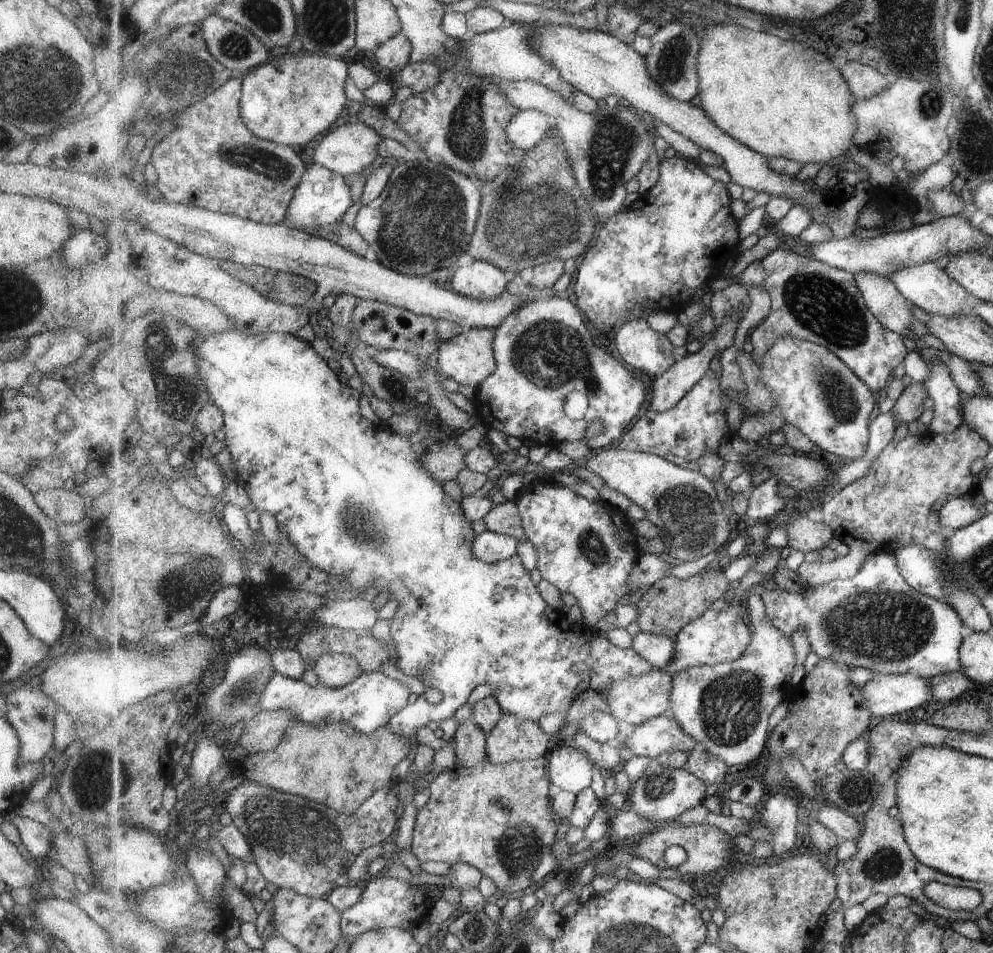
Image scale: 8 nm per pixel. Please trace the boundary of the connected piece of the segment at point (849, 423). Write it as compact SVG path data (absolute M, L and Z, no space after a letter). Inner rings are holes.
M781 336L767 352L763 360L761 380L771 388L775 398L775 413L785 418L786 424L799 428L822 451L831 452L849 460L865 456L870 443L870 424L878 394L869 390L869 386L857 376L832 350L807 342L795 336Z

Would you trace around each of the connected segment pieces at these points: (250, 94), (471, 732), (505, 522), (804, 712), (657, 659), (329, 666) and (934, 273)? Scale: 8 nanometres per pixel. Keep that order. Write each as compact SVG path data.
M294 47L291 51L286 52L283 55L275 56L271 60L267 61L264 65L252 69L245 76L243 79L244 89L242 90L242 97L240 100L242 117L257 138L273 141L277 144L289 145L293 148L305 146L306 144L309 144L313 138L317 138L317 136L321 136L321 134L326 135L327 133L325 132L329 132L329 130L331 130L331 126L337 122L337 118L341 116L341 112L343 112L345 108L351 114L357 116L360 114L360 103L349 100L349 98L347 98L347 94L345 94L345 84L347 84L347 80L349 80L349 64L347 64L347 62L343 62L341 58L323 56L323 54L313 54L312 52L307 52L305 49Z
M473 718L458 725L453 740L455 741L457 765L471 768L476 763L488 760L488 736Z
M514 501L496 505L485 516L484 523L486 524L486 530L509 535L513 538L523 538L523 536L526 536L521 513Z
M823 658L799 684L797 697L789 700L787 716L770 732L767 752L771 762L764 772L769 789L790 788L789 778L785 778L786 772L781 768L781 760L787 758L787 754L795 754L811 777L822 783L835 764L842 760L848 746L869 732L873 714L865 703L863 687L859 688L849 680L850 667L853 666Z
M643 631L634 636L632 647L645 660L652 663L655 668L661 670L673 664L675 650L677 650L677 644L675 644L674 638L669 638L665 635L645 633Z
M343 653L322 654L312 668L321 685L333 688L347 686L364 673L357 658Z
M928 262L921 266L901 268L888 276L897 285L901 294L917 308L928 314L941 314L947 318L957 318L968 314L970 292L960 282L951 278L947 271L939 268L936 262Z

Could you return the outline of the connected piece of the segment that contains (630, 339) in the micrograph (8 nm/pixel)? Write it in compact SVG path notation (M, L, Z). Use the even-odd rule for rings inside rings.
M631 320L617 328L612 344L621 360L650 377L667 372L678 361L669 338L653 330L647 320Z

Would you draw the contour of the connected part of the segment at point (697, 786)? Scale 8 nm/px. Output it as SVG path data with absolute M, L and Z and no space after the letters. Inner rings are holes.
M656 760L647 768L647 772L644 772L637 782L634 782L634 786L632 795L630 795L631 808L643 818L651 818L653 822L677 820L689 808L703 805L707 798L707 792L705 792L707 784L697 775L684 768L665 768Z

